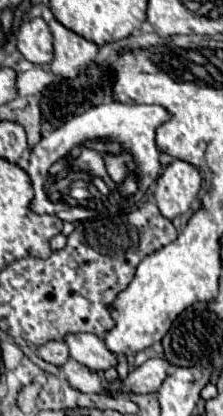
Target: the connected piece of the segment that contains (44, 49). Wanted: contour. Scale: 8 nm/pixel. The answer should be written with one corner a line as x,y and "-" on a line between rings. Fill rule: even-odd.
43,18
27,20
17,36
19,52
33,64
51,64
53,36

